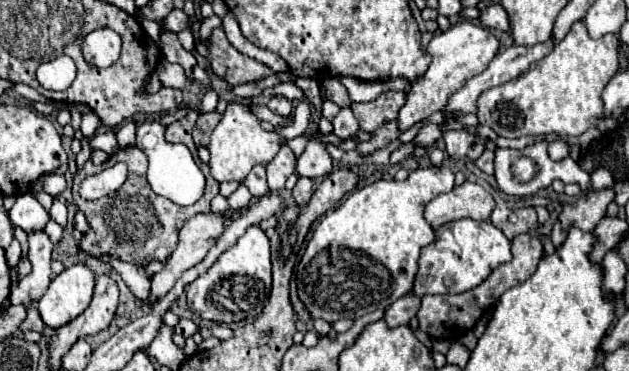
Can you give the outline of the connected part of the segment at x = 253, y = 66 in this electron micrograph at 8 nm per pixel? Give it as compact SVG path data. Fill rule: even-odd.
M216 27L210 39L204 43L208 47L208 61L210 61L212 73L230 85L252 83L274 73L268 65L258 63L256 59L250 59L240 51L236 51L228 43L222 27Z

